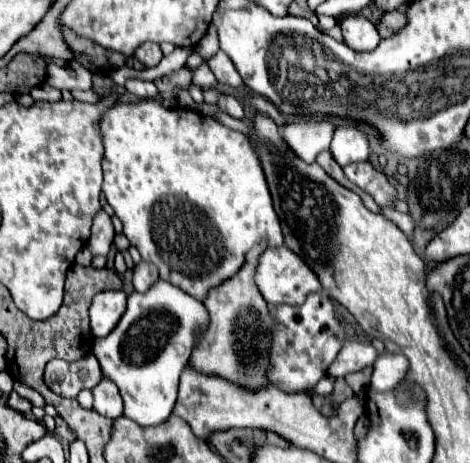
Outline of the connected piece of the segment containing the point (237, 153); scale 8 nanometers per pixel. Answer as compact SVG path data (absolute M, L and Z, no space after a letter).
M157 99L139 101L135 105L133 103L117 103L117 105L113 105L103 115L101 131L103 131L103 145L105 145L103 193L107 197L107 203L113 207L115 215L123 221L125 237L131 241L131 245L135 245L139 249L139 253L141 253L141 257L145 261L151 261L159 269L161 279L167 279L173 285L183 287L185 293L193 293L193 297L203 301L213 287L221 285L223 281L227 281L235 273L239 273L239 269L245 263L245 255L253 245L257 245L261 241L267 241L269 247L283 245L283 235L281 235L281 229L279 229L279 217L273 211L271 195L269 195L269 189L267 189L267 183L265 183L265 177L263 177L263 169L259 165L259 157L255 157L255 151L251 149L251 143L249 143L247 135L243 135L239 131L233 131L233 129L217 123L213 117L199 115L199 113L195 113L191 109L181 109L181 107L165 109L161 105L161 101L157 101Z

